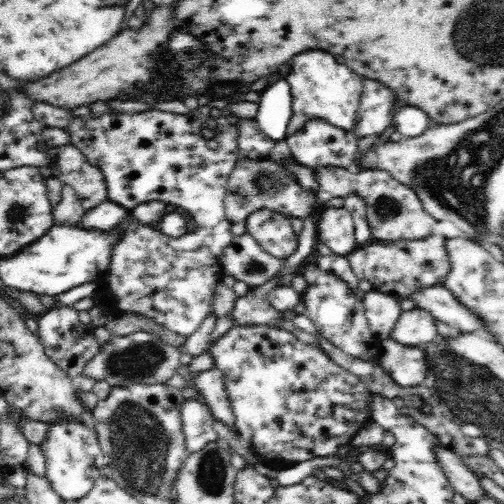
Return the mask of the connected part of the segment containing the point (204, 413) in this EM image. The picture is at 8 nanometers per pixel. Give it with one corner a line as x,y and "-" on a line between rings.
186,400
182,406
182,428
186,436
188,454
202,450
206,444
212,444
218,440
218,434
214,430
212,414
206,404
200,404
196,400

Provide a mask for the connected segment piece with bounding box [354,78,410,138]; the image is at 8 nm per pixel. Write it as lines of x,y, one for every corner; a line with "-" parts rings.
364,78
364,94
360,98
360,112
356,118
354,134
364,136
382,136
390,126
396,124
394,116
404,106
410,106
398,96
392,88
378,80

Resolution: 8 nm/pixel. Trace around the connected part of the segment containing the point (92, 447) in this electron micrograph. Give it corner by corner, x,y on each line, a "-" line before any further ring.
66,422
52,426
50,438
42,444
42,454
46,458
46,480
50,482
52,490
66,502
86,498
94,488
96,480
100,478
100,468
106,466
106,456
100,450
98,434
94,426
86,422

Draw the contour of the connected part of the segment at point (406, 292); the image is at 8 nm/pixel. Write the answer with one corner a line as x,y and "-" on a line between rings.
430,236
426,240
398,240
398,242
370,242
360,250
354,250
346,254
352,272
358,280
368,280
374,288
374,292
382,294
394,294
400,300
412,298
414,292
442,286
444,278
450,274
450,258
444,246
444,236

